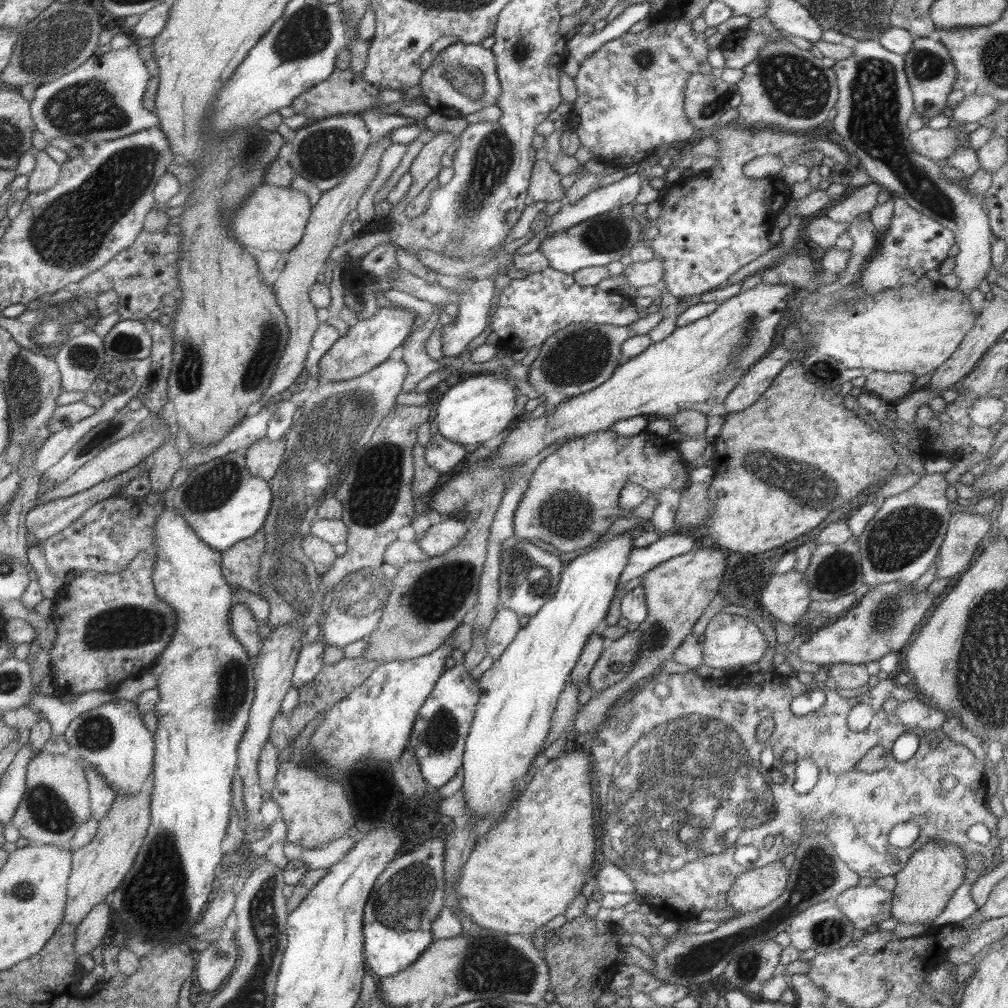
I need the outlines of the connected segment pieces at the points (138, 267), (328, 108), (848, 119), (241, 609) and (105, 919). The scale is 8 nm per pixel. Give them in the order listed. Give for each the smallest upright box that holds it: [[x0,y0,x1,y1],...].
[[74,230,181,320],[290,68,381,119],[832,40,994,296],[228,602,262,658],[73,900,111,958]]

